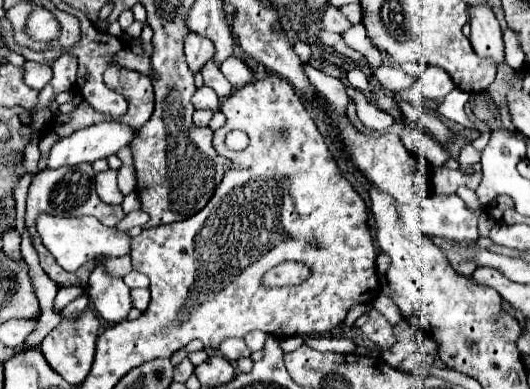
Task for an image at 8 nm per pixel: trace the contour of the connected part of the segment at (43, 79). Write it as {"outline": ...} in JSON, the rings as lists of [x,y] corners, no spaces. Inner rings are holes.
{"outline":[[[25,61],[23,63],[23,79],[29,87],[33,89],[43,89],[51,81],[51,67],[39,65],[35,61]]]}

